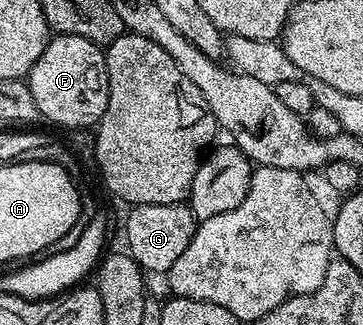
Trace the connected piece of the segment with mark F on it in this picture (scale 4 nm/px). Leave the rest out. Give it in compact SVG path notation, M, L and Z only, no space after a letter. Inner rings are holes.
M60 33L51 36L46 42L40 59L36 59L28 74L28 84L32 91L32 99L36 99L36 107L43 118L47 117L54 125L67 125L73 131L83 127L97 126L99 119L108 107L108 75L106 74L106 54L103 46L95 41L84 39L80 35Z

